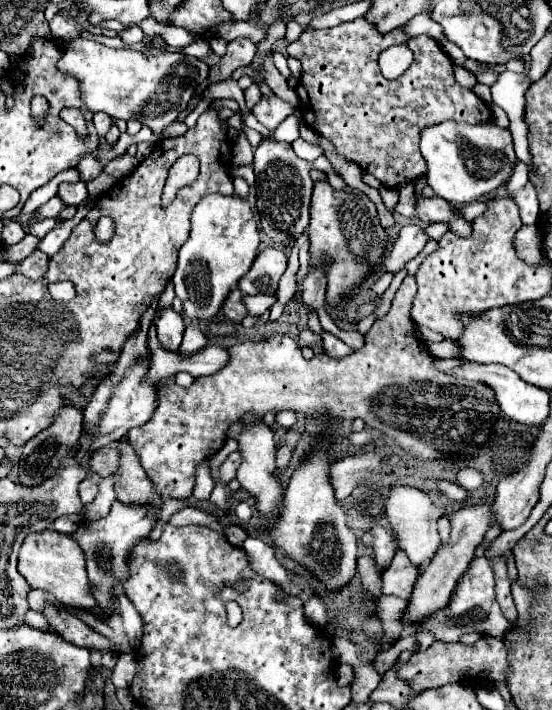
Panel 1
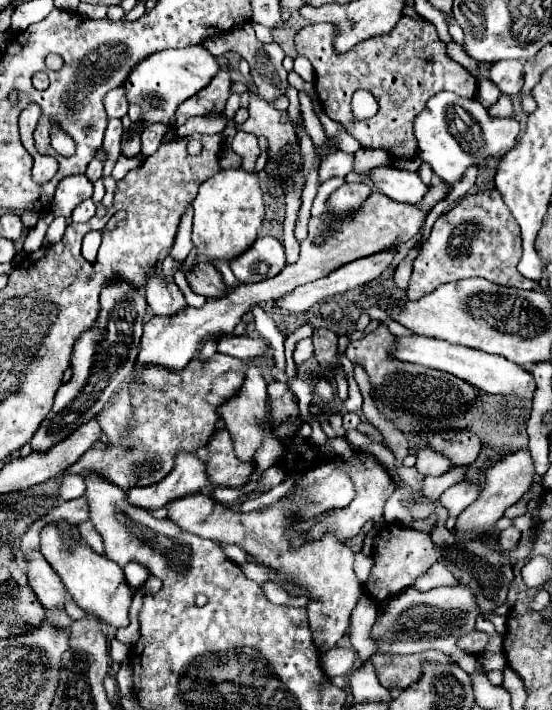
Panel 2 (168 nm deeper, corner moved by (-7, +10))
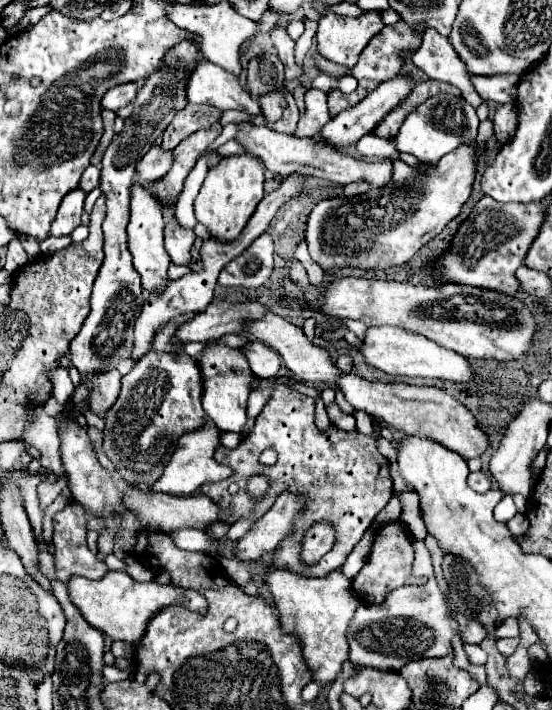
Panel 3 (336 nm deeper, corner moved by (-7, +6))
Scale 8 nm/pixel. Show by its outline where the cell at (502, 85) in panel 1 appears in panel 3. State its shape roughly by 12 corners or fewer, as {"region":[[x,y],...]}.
{"region":[[472,76],[482,100],[514,104],[518,76]]}

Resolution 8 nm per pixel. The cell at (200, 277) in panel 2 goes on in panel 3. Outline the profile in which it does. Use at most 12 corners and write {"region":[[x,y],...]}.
{"region":[[168,206],[164,244],[174,264],[190,264],[194,230],[182,228]]}

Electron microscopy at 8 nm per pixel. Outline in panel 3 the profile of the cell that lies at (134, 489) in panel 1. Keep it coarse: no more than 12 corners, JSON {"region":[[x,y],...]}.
{"region":[[120,372],[86,378],[90,410],[104,414],[118,398]]}

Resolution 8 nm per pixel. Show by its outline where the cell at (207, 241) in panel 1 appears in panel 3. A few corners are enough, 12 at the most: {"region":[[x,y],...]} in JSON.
{"region":[[250,152],[208,170],[194,202],[212,236],[234,240],[264,198]]}

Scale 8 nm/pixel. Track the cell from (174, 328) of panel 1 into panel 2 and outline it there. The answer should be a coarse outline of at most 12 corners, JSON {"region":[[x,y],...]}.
{"region":[[156,268],[146,282],[146,300],[156,316],[186,308],[176,284]]}

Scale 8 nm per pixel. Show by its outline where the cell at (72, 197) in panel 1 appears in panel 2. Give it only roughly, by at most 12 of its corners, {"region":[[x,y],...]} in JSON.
{"region":[[84,174],[68,176],[56,186],[50,210],[68,218],[92,196]]}

